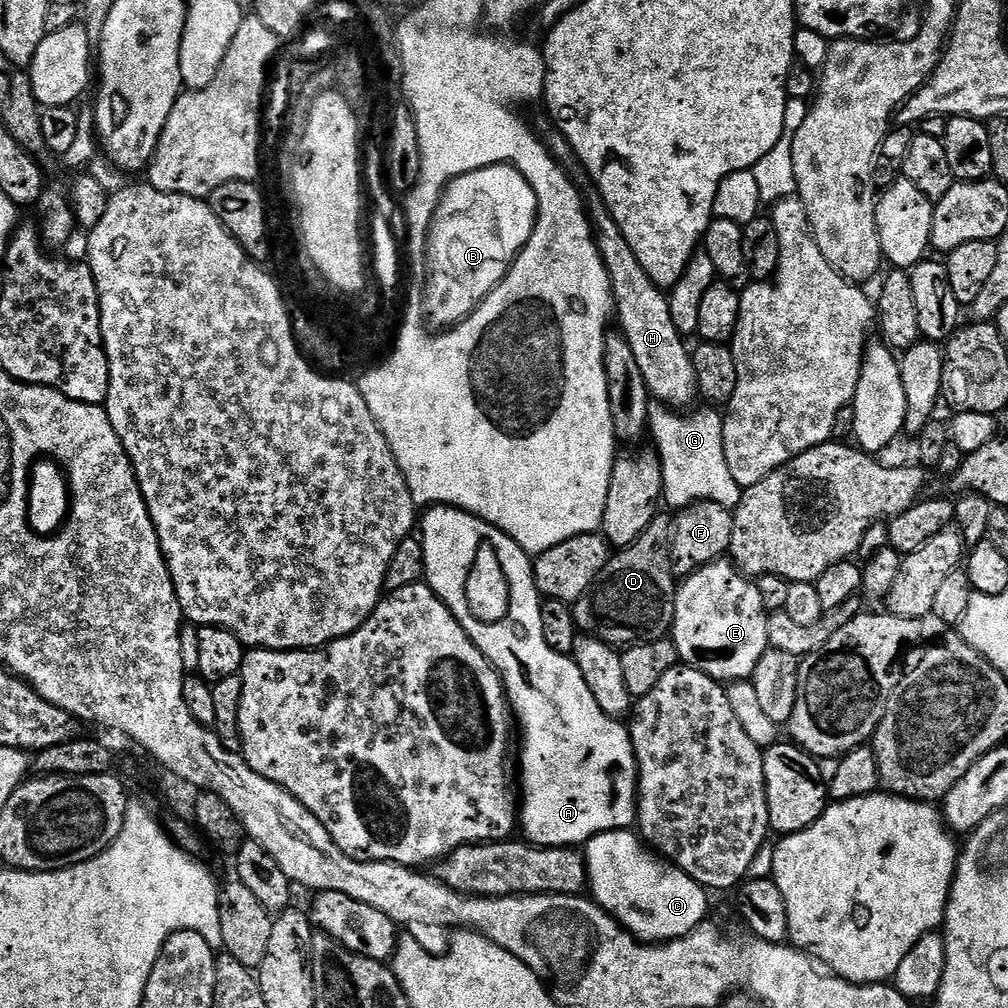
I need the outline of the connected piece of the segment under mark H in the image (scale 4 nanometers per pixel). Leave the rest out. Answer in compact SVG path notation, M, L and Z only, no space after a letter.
M592 194L592 197L589 195L586 200L586 208L594 225L594 235L599 243L600 252L604 256L604 265L610 274L610 282L618 309L619 331L623 332L626 342L630 342L630 350L638 361L638 367L642 369L642 378L646 378L649 393L661 404L667 405L673 410L691 409L691 404L697 403L698 400L696 375L690 348L684 345L687 344L685 337L680 335L678 326L674 326L674 318L670 318L670 306L665 289L659 288L650 278L650 274L646 274L646 270L642 270L638 258L634 258L634 250L630 250L630 242L626 242L622 230L618 230L618 226L612 220L612 215L604 207L603 198L599 194Z

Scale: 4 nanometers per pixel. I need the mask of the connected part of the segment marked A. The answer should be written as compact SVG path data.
M432 506L427 509L428 512L423 513L422 519L418 524L418 536L419 539L424 542L424 553L426 554L426 570L424 571L426 582L434 590L434 594L438 594L438 598L443 604L452 611L454 618L462 626L462 630L466 630L468 637L474 642L474 646L478 646L478 650L482 650L482 654L485 658L491 662L492 667L495 668L496 673L500 675L501 682L504 683L504 690L508 693L508 703L514 713L515 719L518 721L518 728L524 731L524 749L520 752L520 784L518 780L518 788L524 791L524 797L521 795L518 800L518 824L522 829L524 828L523 839L527 843L535 844L537 848L570 848L573 846L584 846L587 845L588 841L592 839L593 836L601 836L604 832L618 832L621 830L628 830L637 823L636 819L636 797L638 795L638 785L636 782L636 755L632 749L632 734L627 727L624 728L619 719L615 716L608 716L602 710L602 706L598 706L598 702L594 698L594 694L590 694L590 686L586 686L586 678L582 678L582 670L578 670L575 660L571 656L563 656L558 654L554 650L550 650L550 646L546 646L546 638L542 638L542 610L540 605L542 603L542 597L540 591L536 588L536 583L534 582L534 574L532 573L532 566L534 563L533 557L529 553L522 550L522 546L518 546L518 542L514 542L514 538L510 538L502 530L498 530L494 526L490 526L485 520L480 520L477 516L471 516L468 512L463 512L461 508L450 508L447 506Z

